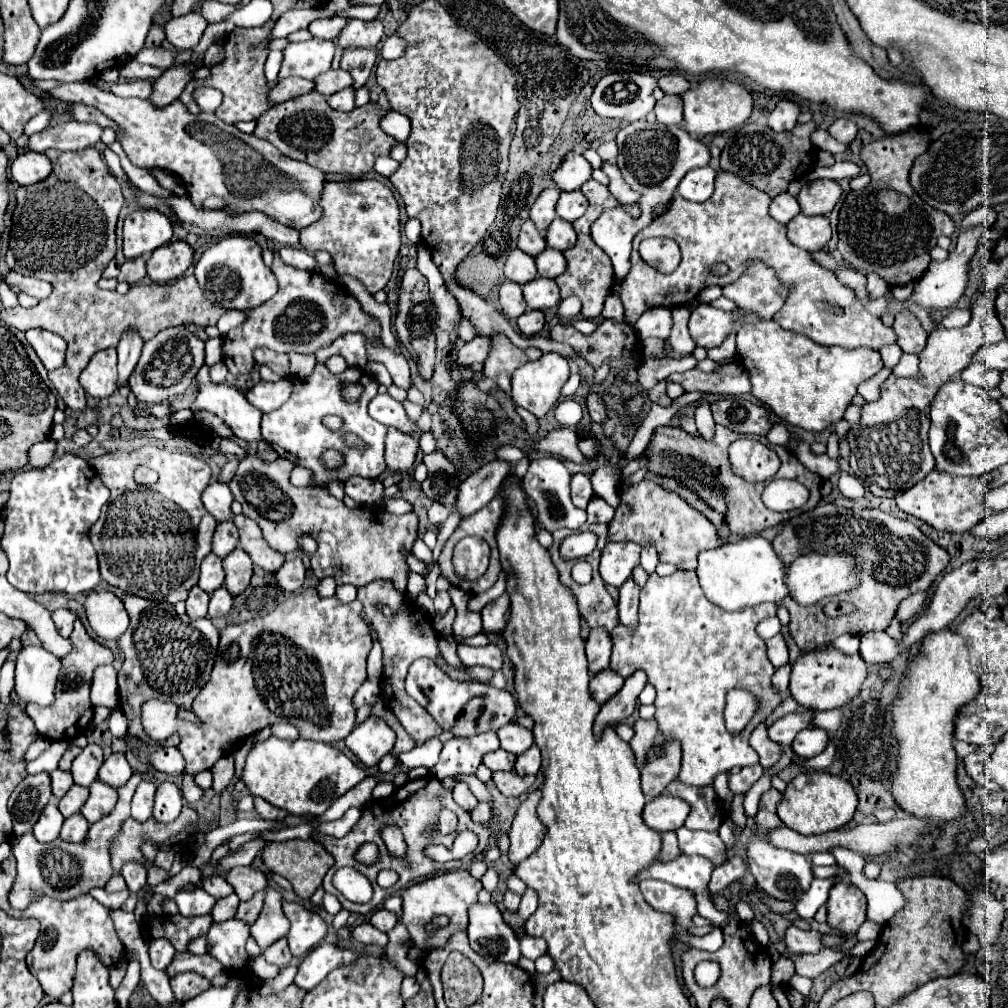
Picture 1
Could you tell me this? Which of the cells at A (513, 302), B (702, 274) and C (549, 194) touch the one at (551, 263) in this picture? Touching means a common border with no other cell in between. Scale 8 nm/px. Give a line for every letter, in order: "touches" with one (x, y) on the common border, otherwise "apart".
A: apart
B: apart
C: apart

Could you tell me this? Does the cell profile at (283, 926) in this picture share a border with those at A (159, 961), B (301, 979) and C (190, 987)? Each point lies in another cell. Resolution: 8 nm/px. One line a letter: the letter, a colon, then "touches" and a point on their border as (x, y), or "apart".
A: apart
B: apart
C: apart

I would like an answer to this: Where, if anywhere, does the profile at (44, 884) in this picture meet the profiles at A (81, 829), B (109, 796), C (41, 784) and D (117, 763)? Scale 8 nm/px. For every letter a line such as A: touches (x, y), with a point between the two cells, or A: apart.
A: touches (75, 842)
B: touches (111, 810)
C: touches (22, 834)
D: touches (127, 781)

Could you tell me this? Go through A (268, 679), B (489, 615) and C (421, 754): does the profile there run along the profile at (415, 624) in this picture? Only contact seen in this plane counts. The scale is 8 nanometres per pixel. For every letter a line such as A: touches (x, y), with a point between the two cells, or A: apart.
A: touches (362, 615)
B: apart
C: touches (425, 741)

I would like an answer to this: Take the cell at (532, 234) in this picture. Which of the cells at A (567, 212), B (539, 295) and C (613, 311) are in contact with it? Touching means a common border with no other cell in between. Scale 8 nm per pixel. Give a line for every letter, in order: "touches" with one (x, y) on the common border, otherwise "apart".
A: apart
B: apart
C: apart

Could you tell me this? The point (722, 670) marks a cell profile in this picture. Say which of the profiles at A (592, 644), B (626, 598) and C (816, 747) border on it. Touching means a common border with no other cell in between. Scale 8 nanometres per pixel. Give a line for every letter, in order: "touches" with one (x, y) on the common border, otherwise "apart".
A: touches (611, 649)
B: touches (638, 616)
C: apart

